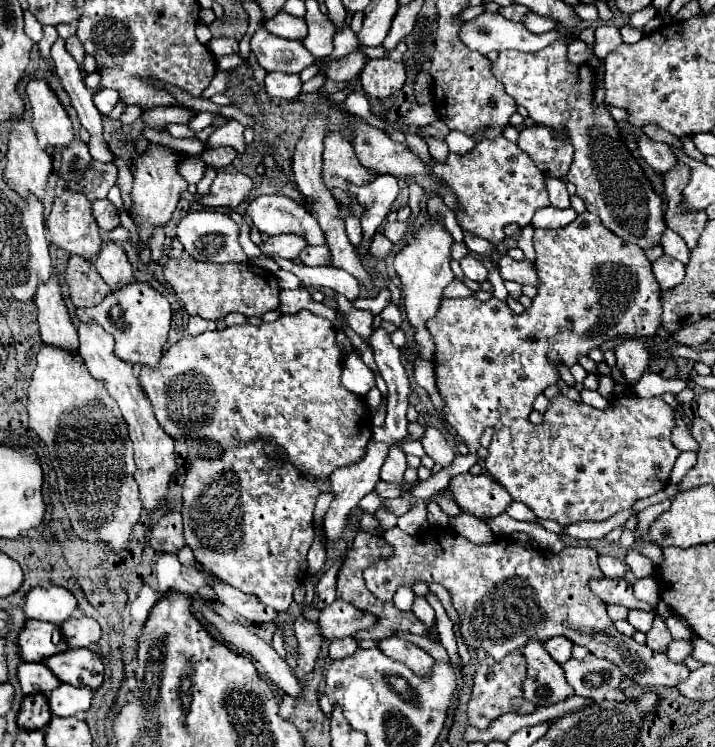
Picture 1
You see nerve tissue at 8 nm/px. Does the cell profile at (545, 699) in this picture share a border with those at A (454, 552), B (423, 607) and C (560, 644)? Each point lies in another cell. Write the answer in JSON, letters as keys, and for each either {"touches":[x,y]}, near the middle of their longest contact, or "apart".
{"A":{"touches":[531,639]},"B":"apart","C":{"touches":[550,655]}}

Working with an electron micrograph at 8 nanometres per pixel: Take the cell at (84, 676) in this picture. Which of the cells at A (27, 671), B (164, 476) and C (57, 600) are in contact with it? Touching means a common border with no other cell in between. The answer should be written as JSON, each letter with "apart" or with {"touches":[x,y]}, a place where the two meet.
{"A":{"touches":[51,671]},"B":"apart","C":"apart"}

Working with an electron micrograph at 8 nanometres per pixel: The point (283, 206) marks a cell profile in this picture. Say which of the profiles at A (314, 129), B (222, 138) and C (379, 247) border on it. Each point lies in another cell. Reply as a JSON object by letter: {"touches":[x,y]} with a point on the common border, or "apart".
{"A":{"touches":[310,210]},"B":"apart","C":"apart"}

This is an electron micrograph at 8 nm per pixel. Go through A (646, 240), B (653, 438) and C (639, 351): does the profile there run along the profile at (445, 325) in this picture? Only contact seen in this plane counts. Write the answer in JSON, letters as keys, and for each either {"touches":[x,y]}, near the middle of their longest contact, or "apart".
{"A":{"touches":[613,232]},"B":{"touches":[515,418]},"C":{"touches":[630,337]}}

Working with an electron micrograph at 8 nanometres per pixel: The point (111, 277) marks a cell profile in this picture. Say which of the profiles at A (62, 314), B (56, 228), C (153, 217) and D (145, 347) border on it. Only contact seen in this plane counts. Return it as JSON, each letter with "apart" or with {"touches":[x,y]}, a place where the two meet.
{"A":"apart","B":{"touches":[99,250]},"C":"apart","D":{"touches":[120,287]}}

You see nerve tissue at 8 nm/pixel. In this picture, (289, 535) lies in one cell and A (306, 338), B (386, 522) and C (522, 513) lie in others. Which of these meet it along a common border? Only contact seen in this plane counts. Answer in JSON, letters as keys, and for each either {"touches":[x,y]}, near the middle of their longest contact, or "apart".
{"A":{"touches":[262,448]},"B":"apart","C":"apart"}

